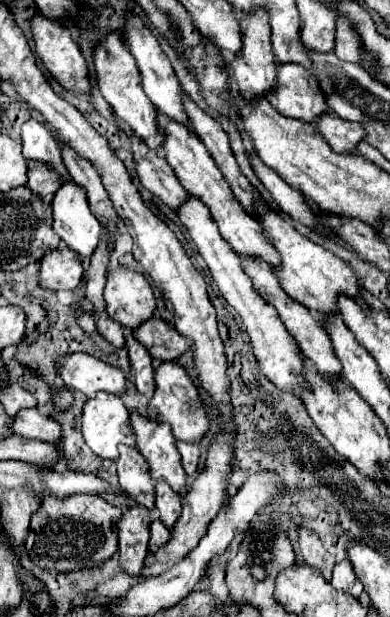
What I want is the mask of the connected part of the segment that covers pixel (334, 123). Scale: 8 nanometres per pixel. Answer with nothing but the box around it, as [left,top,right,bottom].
[317,115,365,153]

